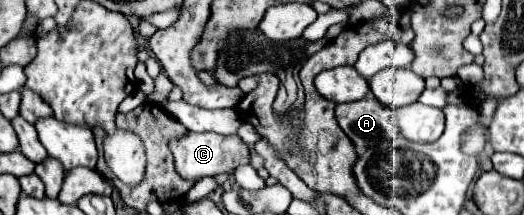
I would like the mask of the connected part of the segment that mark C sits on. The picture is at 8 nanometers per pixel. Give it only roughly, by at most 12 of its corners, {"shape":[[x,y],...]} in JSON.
{"shape":[[192,133],[170,141],[176,171],[198,181],[250,163],[240,137]]}

